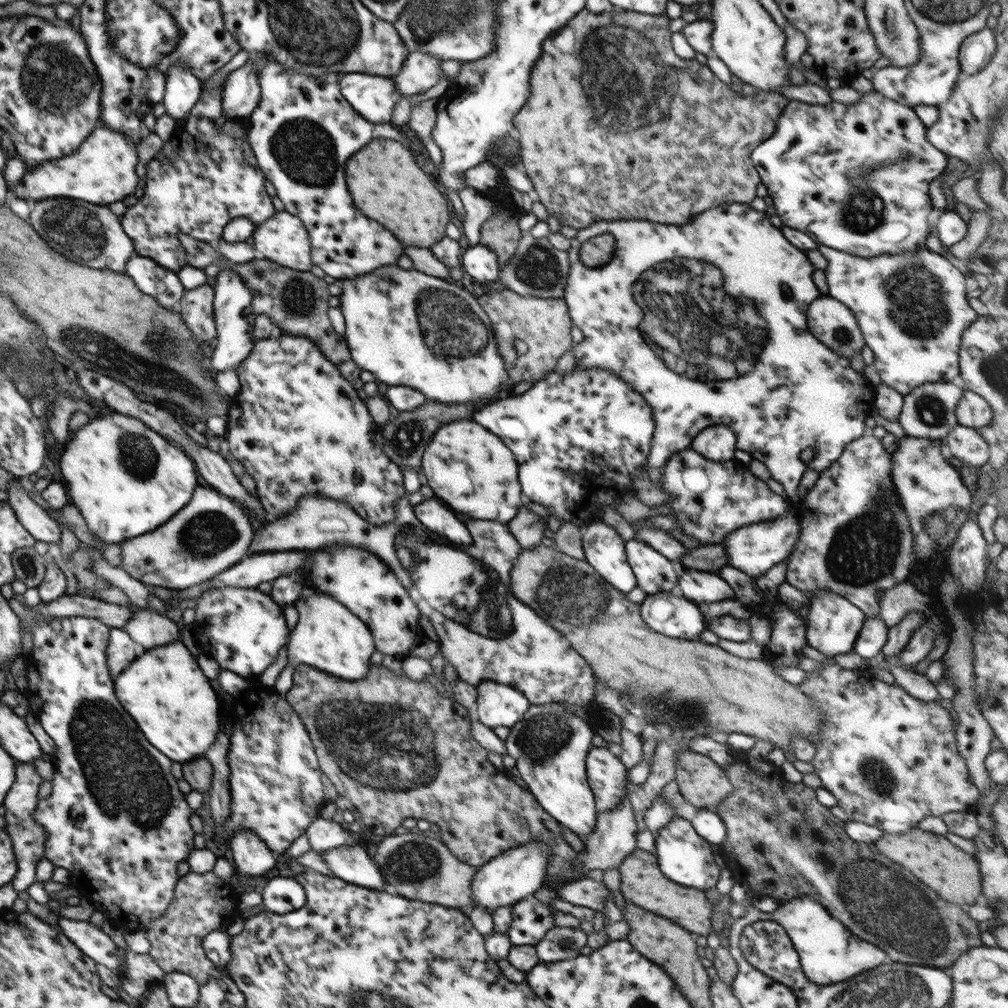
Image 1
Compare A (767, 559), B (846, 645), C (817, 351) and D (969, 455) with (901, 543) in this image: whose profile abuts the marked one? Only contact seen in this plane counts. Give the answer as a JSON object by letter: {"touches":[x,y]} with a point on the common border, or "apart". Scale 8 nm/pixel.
{"A":{"touches":[798,538]},"B":{"touches":[842,596]},"C":{"touches":[843,451]},"D":"apart"}

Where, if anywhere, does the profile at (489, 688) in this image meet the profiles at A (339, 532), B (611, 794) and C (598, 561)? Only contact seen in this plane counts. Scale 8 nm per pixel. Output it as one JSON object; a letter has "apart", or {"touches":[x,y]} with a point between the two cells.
{"A":{"touches":[507,685]},"B":"apart","C":"apart"}

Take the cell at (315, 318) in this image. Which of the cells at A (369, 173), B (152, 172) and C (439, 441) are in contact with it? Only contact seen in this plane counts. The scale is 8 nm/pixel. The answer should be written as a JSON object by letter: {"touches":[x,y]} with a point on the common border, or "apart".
{"A":"apart","B":{"touches":[192,238]},"C":"apart"}

